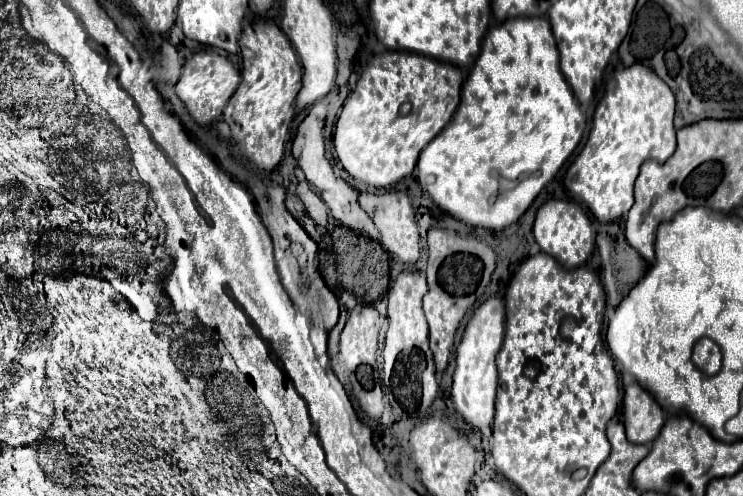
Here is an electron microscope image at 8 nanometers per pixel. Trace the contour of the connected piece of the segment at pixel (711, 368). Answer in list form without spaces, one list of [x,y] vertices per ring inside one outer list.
[[[710,338],[698,340],[696,346],[694,346],[694,352],[692,352],[692,362],[706,376],[718,374],[720,368],[722,368],[722,352],[720,352],[720,346],[714,340],[710,340]]]

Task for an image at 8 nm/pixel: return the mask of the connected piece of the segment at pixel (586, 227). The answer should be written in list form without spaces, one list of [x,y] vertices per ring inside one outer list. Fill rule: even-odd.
[[[548,200],[546,204],[542,204],[536,212],[532,232],[538,246],[546,254],[554,256],[566,270],[574,270],[580,264],[584,264],[594,248],[594,236],[592,236],[592,226],[590,226],[588,216],[578,204],[568,202],[568,200]]]

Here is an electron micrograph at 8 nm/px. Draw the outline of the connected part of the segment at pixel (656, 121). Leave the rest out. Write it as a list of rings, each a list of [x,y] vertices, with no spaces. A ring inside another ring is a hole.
[[[644,64],[620,68],[606,80],[604,96],[594,110],[588,142],[564,178],[566,188],[576,198],[582,198],[598,220],[610,222],[624,216],[634,204],[634,180],[640,164],[646,160],[666,162],[676,150],[674,106],[674,94],[668,84]]]

